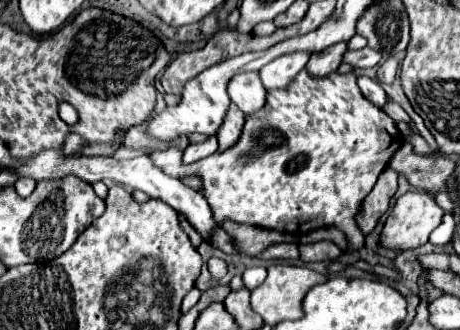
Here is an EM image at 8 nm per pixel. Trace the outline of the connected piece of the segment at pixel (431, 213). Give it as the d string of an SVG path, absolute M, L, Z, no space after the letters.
M410 191L406 195L398 197L390 217L386 219L386 223L382 227L380 247L400 253L400 251L408 251L408 249L416 249L422 243L428 243L428 237L440 225L442 215L444 215L444 211L436 205L436 201L426 191Z

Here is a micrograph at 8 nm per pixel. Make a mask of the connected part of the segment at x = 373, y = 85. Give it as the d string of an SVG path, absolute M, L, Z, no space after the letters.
M358 77L358 85L360 91L366 99L370 99L372 103L376 103L376 107L382 107L386 103L386 93L382 89L382 85L370 77Z

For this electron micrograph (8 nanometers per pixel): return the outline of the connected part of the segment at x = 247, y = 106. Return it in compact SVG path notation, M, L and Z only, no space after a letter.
M240 73L228 83L228 95L238 109L248 115L262 109L266 99L266 89L258 77L258 73Z

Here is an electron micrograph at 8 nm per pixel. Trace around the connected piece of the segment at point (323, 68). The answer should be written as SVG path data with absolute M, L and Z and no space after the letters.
M336 43L336 45L330 45L330 49L324 49L322 53L310 55L310 61L308 61L308 65L306 65L306 71L308 71L312 77L330 75L332 71L338 69L344 51L346 51L346 43Z

